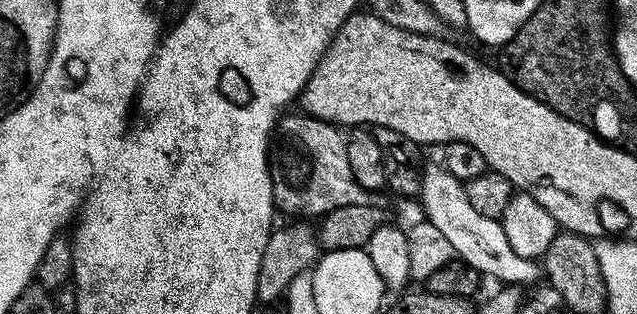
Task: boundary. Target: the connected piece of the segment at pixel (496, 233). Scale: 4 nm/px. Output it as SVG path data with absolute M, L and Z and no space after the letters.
M442 164L423 167L420 176L420 192L418 202L424 205L423 217L438 232L446 235L446 240L454 244L454 252L459 261L466 263L481 274L497 278L500 284L511 284L521 288L527 287L527 282L532 282L536 277L541 277L542 270L533 259L518 256L514 248L510 248L510 240L506 240L503 221L482 216L466 200L464 183L455 178Z

